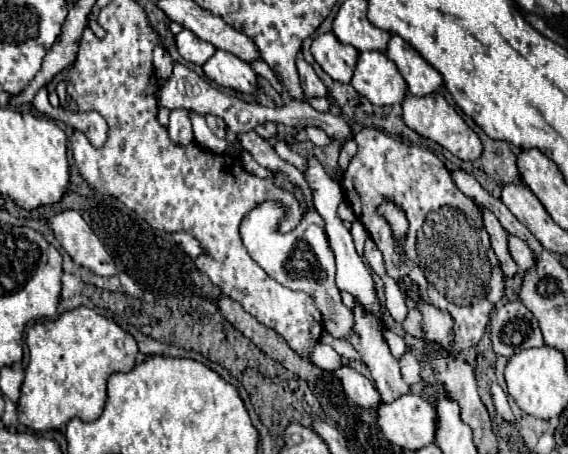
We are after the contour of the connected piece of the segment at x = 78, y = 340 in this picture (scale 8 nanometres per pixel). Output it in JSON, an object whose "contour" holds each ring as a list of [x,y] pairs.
{"contour":[[[84,306],[68,310],[60,314],[56,320],[36,322],[26,334],[26,344],[30,350],[30,364],[26,368],[26,378],[24,378],[22,394],[18,400],[18,420],[20,424],[36,432],[60,428],[68,424],[72,418],[80,418],[84,422],[96,420],[102,414],[106,404],[108,376],[114,372],[132,370],[138,358],[138,344],[128,330],[120,328],[112,318]]]}

